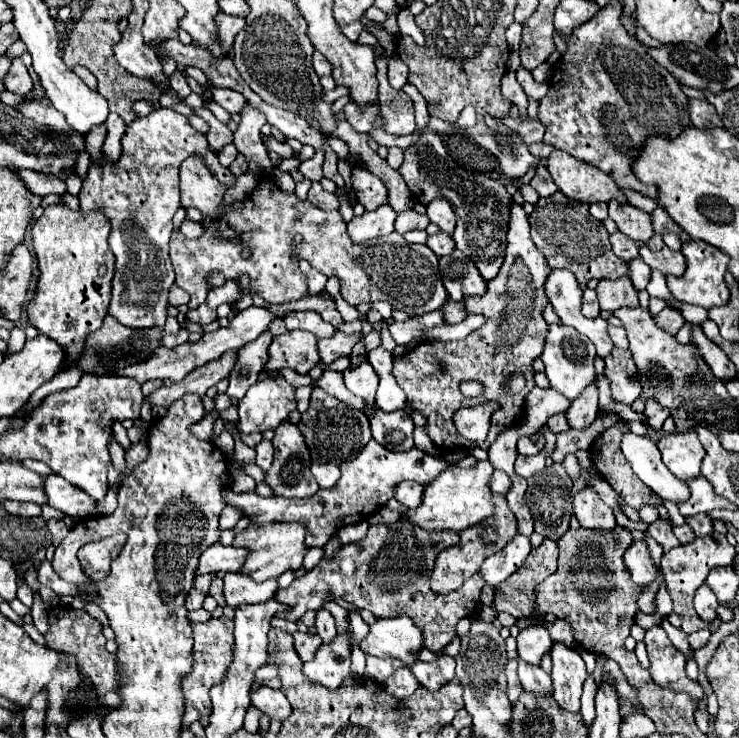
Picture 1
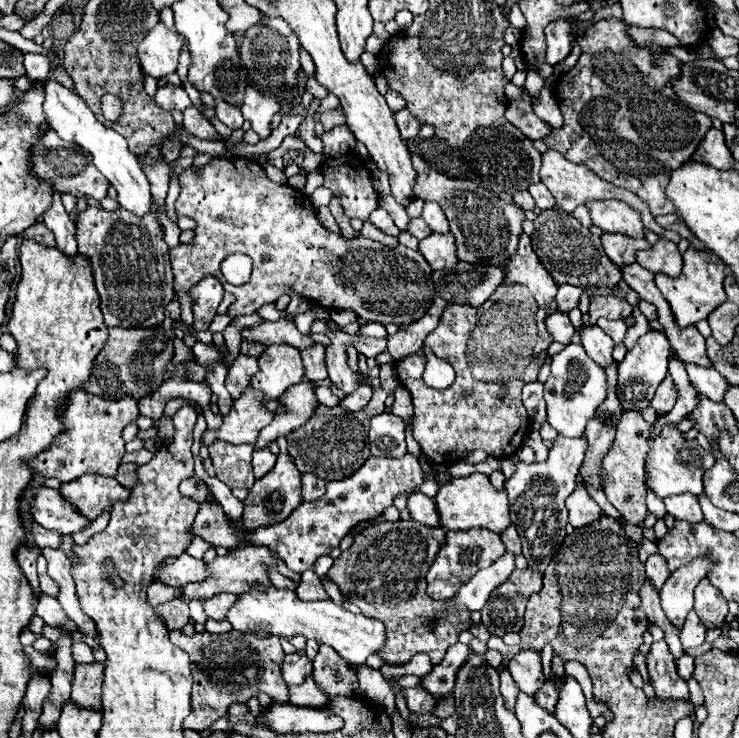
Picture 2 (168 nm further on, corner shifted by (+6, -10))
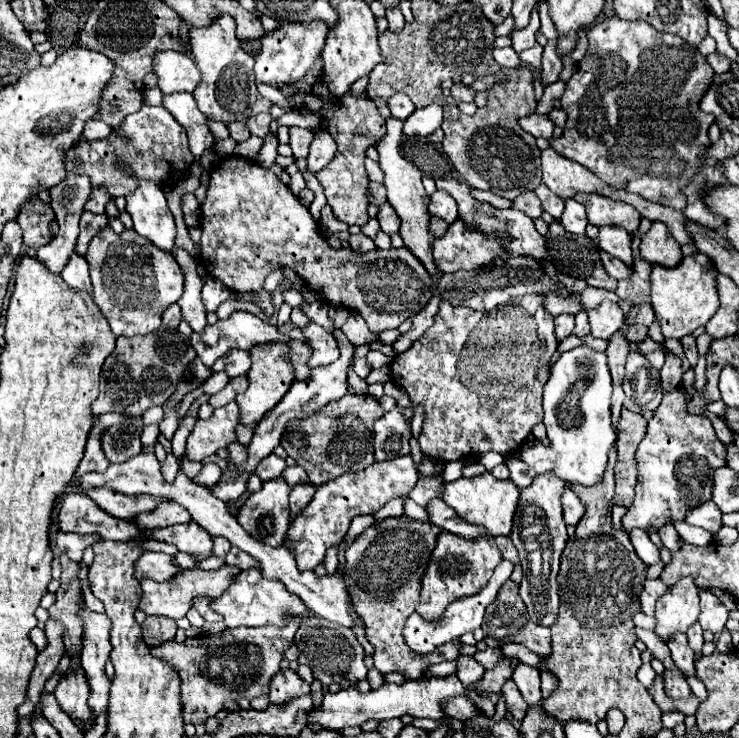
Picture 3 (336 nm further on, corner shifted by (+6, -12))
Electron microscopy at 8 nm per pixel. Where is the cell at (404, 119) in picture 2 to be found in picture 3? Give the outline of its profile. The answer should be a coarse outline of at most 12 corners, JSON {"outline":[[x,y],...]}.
{"outline":[[428,104],[404,122],[406,136],[430,136],[442,124],[442,106]]}

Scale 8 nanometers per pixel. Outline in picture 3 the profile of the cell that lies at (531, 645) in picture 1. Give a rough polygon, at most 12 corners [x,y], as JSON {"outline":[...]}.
{"outline":[[518,664],[512,678],[528,706],[538,706],[540,670]]}

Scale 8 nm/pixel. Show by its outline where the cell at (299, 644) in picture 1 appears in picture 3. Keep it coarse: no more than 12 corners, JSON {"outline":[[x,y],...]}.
{"outline":[[294,670],[272,676],[268,702],[284,706],[310,694]]}

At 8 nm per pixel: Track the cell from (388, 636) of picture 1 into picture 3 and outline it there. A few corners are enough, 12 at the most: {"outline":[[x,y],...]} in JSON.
{"outline":[[260,570],[212,600],[226,628],[282,626],[306,604]]}

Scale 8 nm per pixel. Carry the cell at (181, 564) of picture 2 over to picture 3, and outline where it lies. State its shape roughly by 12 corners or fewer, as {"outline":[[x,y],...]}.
{"outline":[[144,552],[134,578],[168,580],[176,564],[168,554]]}

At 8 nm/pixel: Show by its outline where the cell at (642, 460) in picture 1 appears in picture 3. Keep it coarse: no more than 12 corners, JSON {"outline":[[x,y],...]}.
{"outline":[[714,502],[688,512],[686,522],[716,534],[722,512]]}

